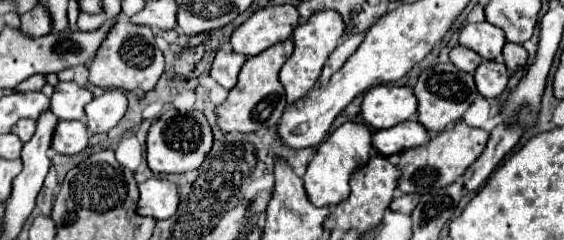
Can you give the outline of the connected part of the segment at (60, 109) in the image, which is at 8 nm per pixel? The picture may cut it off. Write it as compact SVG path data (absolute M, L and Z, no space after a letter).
M59 82L51 96L51 112L59 120L85 120L85 104L93 100L93 94L87 88L77 86L75 82Z

